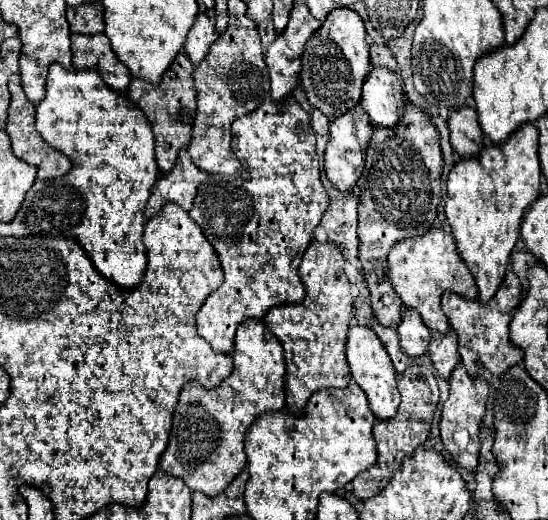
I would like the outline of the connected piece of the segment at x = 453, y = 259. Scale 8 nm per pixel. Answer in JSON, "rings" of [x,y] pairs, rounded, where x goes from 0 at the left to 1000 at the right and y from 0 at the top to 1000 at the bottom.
{"rings":[[[786,438],[776,454],[761,462],[735,462],[728,465],[714,485],[710,485],[710,515],[706,515],[706,535],[721,558],[721,565],[732,573],[732,581],[746,592],[768,604],[772,623],[786,635],[797,635],[805,642],[819,638],[819,619],[801,588],[808,562],[823,558],[852,577],[870,573],[870,550],[867,538],[841,500],[830,462],[823,450],[801,438]]]}

